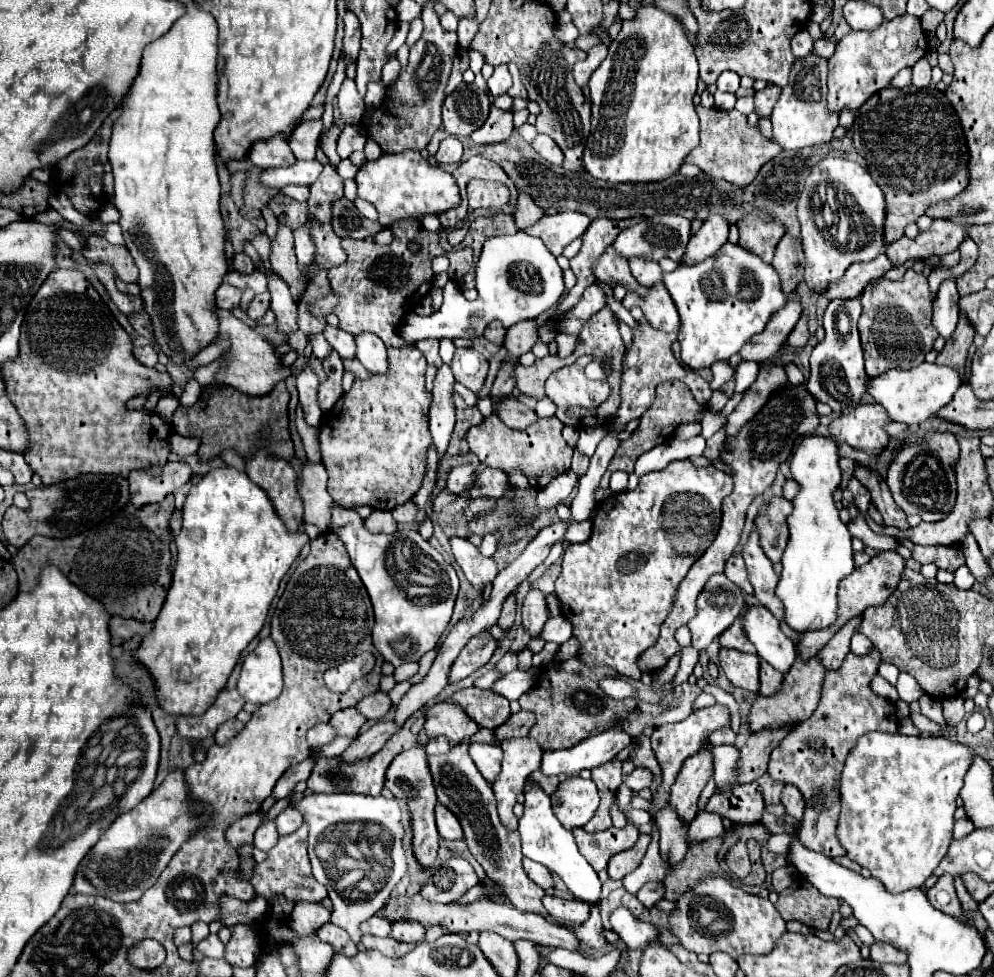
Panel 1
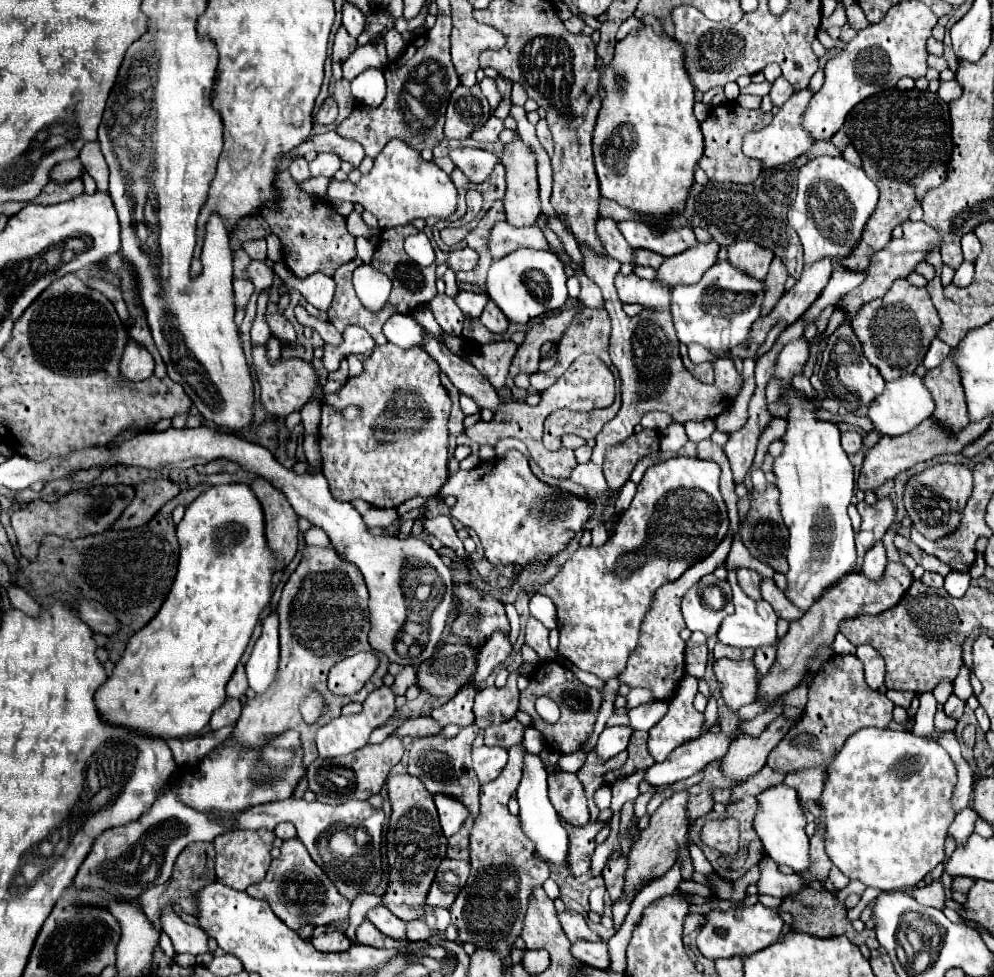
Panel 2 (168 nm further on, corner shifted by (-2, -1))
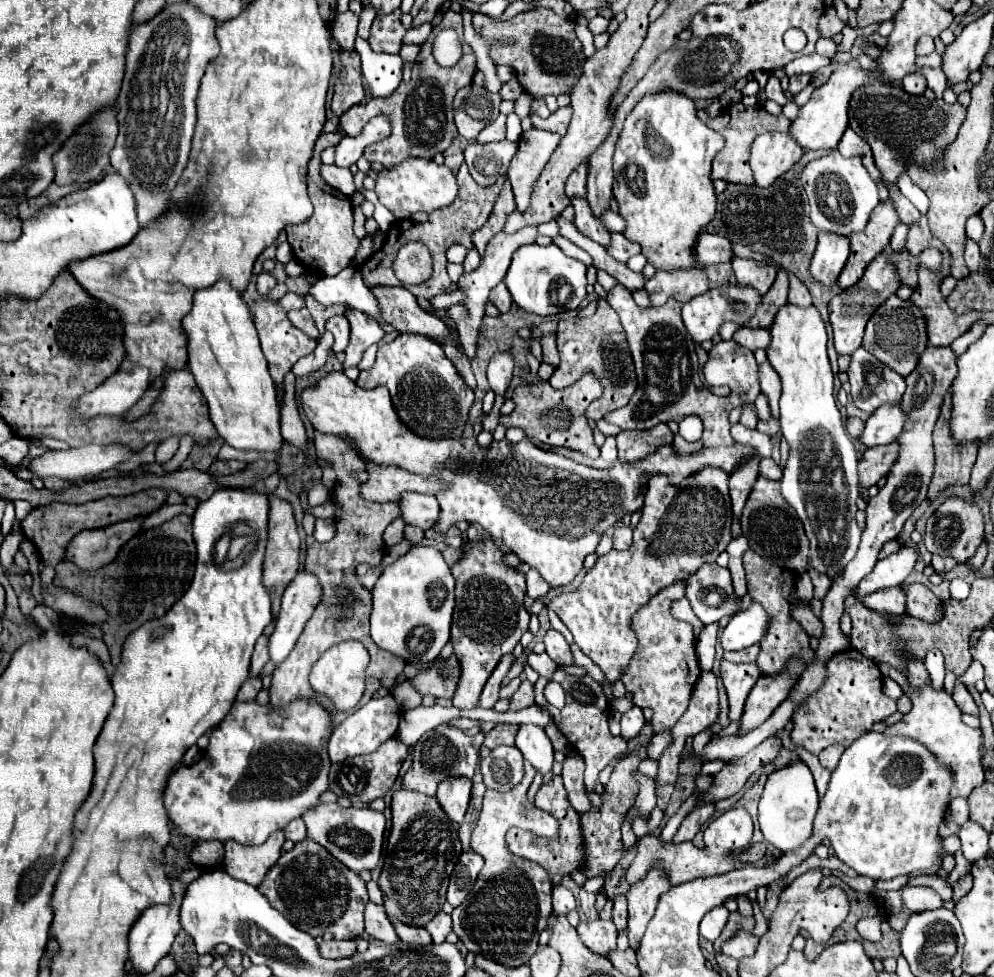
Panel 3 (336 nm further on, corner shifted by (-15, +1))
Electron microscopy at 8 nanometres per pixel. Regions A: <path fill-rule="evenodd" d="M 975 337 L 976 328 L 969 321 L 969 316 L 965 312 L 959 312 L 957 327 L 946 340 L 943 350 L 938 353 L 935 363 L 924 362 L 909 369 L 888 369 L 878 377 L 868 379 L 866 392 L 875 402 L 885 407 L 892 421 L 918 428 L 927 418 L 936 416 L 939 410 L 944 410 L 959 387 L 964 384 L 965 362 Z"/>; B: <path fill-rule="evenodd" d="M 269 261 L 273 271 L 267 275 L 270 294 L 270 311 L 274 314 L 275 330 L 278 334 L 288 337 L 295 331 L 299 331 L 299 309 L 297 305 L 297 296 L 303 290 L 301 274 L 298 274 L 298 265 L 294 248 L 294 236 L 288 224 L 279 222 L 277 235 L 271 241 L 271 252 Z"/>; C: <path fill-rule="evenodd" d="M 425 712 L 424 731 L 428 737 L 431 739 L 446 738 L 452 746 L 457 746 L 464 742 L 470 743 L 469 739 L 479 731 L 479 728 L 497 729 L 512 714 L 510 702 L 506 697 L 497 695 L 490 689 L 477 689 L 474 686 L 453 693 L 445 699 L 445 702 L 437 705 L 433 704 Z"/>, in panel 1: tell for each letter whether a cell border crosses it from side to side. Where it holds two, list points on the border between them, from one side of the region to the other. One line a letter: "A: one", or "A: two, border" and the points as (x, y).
A: two, border (936, 362), (956, 366), (963, 379)
B: two, border (273, 271), (286, 282), (291, 294), (295, 298)
C: two, border (445, 702), (453, 702), (480, 727)

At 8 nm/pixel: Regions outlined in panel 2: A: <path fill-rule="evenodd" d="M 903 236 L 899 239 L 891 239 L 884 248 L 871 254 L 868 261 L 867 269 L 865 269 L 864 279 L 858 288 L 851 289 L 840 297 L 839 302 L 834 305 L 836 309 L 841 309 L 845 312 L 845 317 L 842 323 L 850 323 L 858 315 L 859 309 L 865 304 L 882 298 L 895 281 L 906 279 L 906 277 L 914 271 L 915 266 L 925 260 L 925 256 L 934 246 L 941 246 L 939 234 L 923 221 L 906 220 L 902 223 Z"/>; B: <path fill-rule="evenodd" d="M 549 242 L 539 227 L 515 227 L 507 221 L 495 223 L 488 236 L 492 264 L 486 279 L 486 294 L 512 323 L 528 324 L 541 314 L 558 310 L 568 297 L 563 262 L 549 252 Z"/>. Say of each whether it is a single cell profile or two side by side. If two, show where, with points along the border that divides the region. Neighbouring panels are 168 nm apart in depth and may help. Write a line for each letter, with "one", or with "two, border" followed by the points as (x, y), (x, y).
A: one
B: two, border (547, 250), (520, 247), (492, 263)

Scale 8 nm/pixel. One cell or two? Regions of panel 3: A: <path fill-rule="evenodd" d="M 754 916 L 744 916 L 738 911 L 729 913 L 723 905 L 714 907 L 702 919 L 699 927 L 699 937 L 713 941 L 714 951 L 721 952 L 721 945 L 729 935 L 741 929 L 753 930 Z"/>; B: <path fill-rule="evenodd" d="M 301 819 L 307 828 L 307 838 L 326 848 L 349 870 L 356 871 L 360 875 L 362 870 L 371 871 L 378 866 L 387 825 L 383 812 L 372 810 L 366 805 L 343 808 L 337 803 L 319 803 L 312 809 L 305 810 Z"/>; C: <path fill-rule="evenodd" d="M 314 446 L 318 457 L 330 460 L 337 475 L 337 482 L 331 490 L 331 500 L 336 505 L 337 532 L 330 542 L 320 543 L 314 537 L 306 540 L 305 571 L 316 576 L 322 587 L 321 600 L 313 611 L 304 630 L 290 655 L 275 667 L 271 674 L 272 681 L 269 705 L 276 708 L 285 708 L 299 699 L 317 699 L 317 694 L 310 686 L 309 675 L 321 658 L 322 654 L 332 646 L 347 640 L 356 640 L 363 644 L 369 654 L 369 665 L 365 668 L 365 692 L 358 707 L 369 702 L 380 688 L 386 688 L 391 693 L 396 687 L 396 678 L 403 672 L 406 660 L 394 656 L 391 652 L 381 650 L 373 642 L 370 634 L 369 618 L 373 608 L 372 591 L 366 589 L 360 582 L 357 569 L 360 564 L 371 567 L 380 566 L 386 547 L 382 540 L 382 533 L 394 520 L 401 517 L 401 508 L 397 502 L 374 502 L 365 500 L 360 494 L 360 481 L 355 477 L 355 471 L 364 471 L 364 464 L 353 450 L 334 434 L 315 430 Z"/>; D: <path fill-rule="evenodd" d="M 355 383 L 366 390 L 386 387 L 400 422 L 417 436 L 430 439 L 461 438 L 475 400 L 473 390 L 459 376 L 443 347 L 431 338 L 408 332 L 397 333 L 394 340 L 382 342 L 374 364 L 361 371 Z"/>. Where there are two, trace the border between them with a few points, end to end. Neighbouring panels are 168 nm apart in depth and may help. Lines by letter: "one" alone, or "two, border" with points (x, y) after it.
A: two, border (729, 913), (721, 932), (714, 941)
B: one
C: one
D: one

